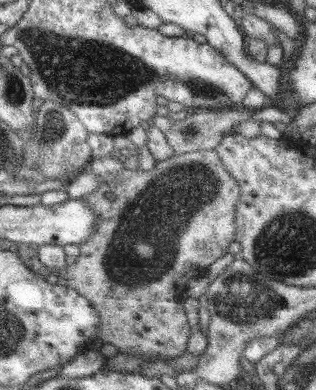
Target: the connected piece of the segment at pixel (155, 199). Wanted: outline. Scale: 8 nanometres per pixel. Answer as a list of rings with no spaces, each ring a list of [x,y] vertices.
[[[197,150],[187,152],[187,154],[174,155],[167,161],[159,161],[155,170],[147,172],[146,170],[123,169],[115,174],[109,173],[96,176],[101,183],[91,193],[82,197],[88,205],[91,205],[100,216],[99,227],[93,233],[92,238],[80,245],[81,254],[75,264],[61,271],[61,278],[65,278],[71,288],[78,290],[83,296],[88,297],[89,302],[97,309],[100,314],[101,324],[100,332],[98,332],[99,340],[102,343],[114,345],[120,350],[120,353],[132,355],[138,358],[148,359],[173,359],[181,357],[189,350],[189,341],[192,339],[192,329],[189,320],[187,320],[187,312],[183,306],[183,299],[188,290],[190,280],[207,274],[209,266],[227,254],[229,244],[236,242],[236,206],[241,199],[241,189],[238,180],[235,180],[231,173],[225,168],[221,157],[216,150]]]

